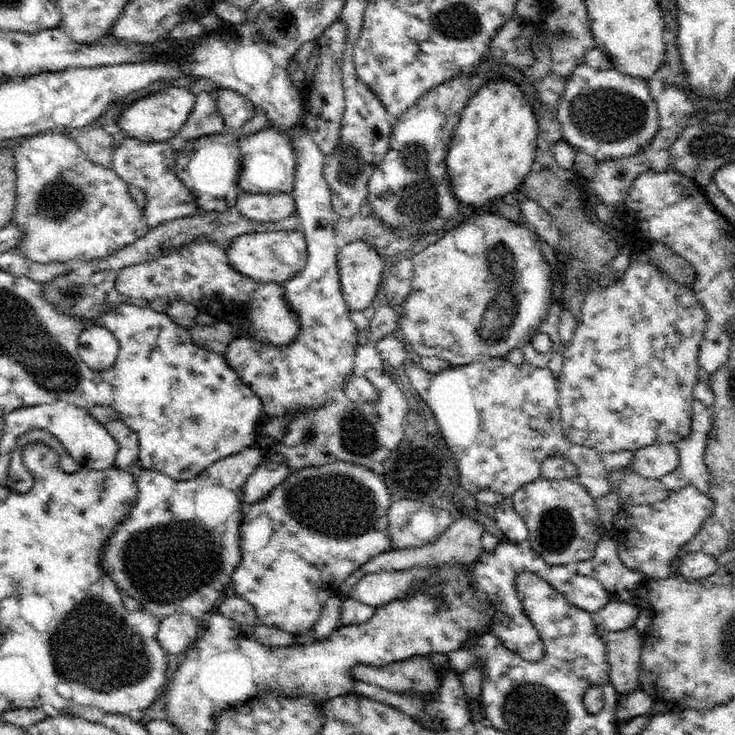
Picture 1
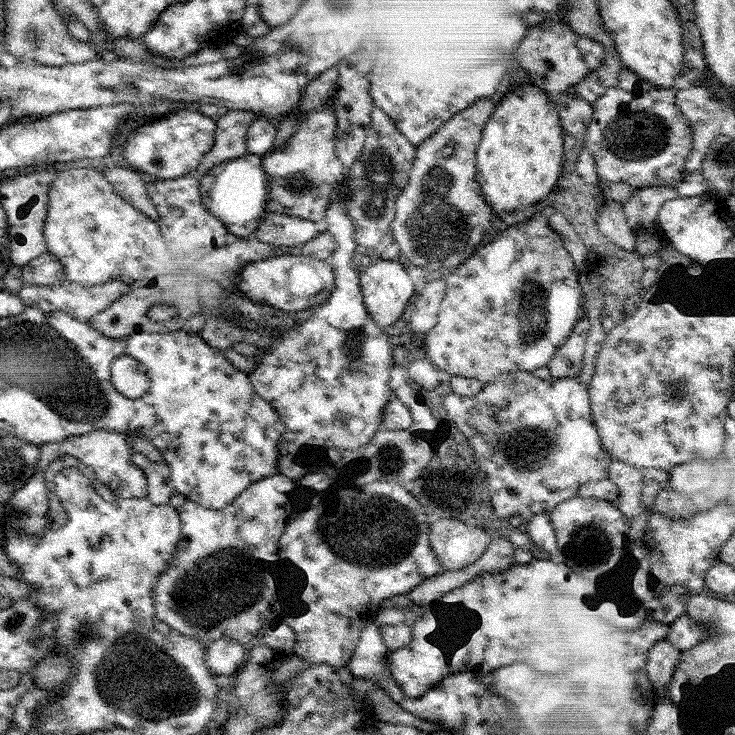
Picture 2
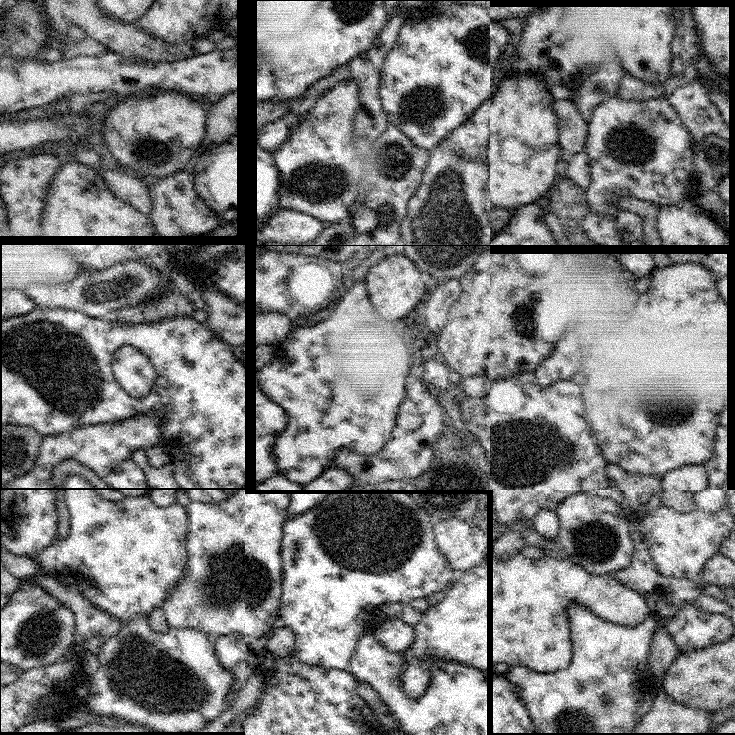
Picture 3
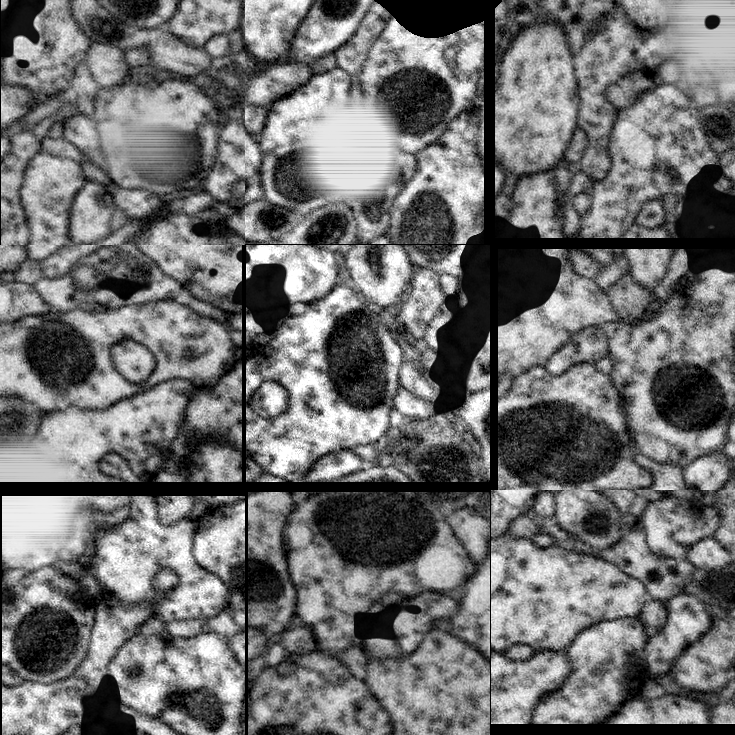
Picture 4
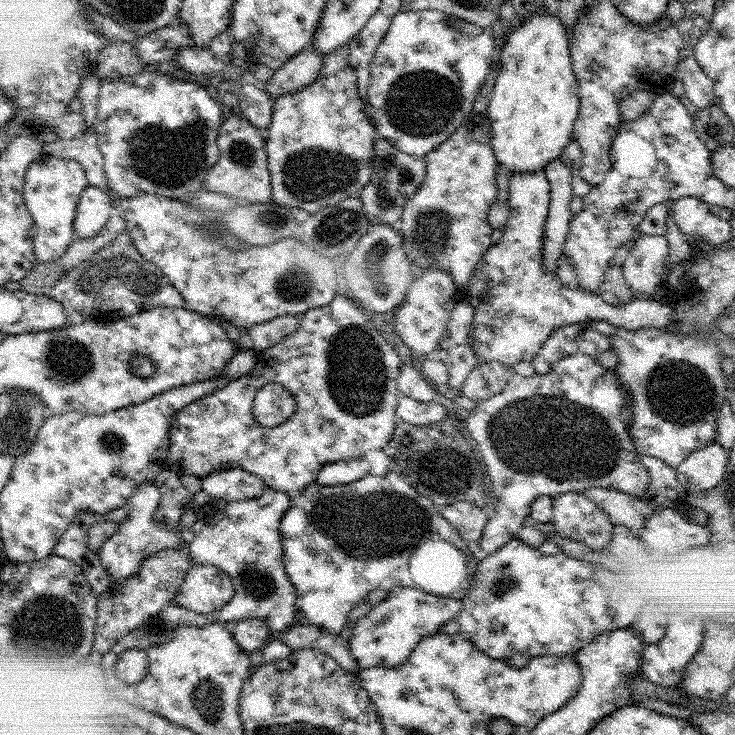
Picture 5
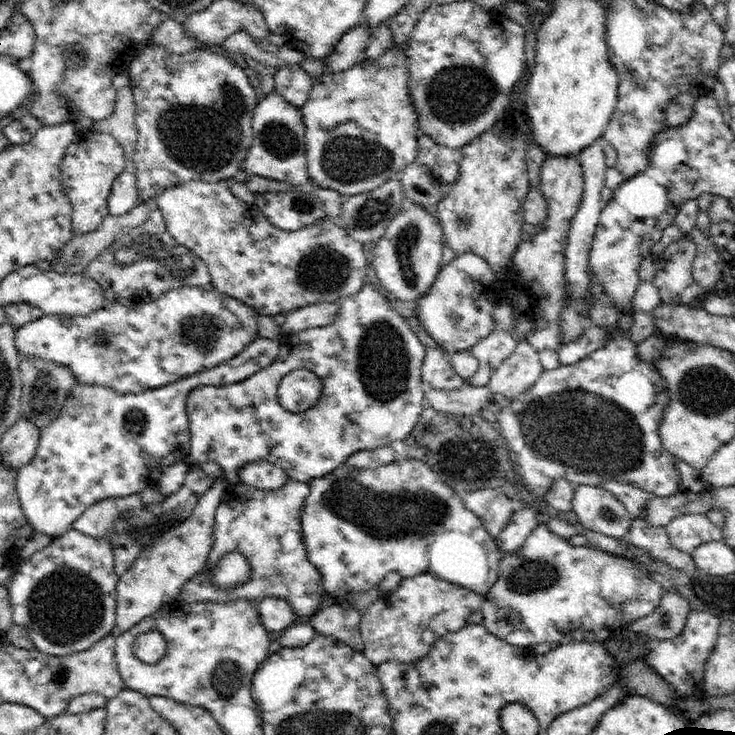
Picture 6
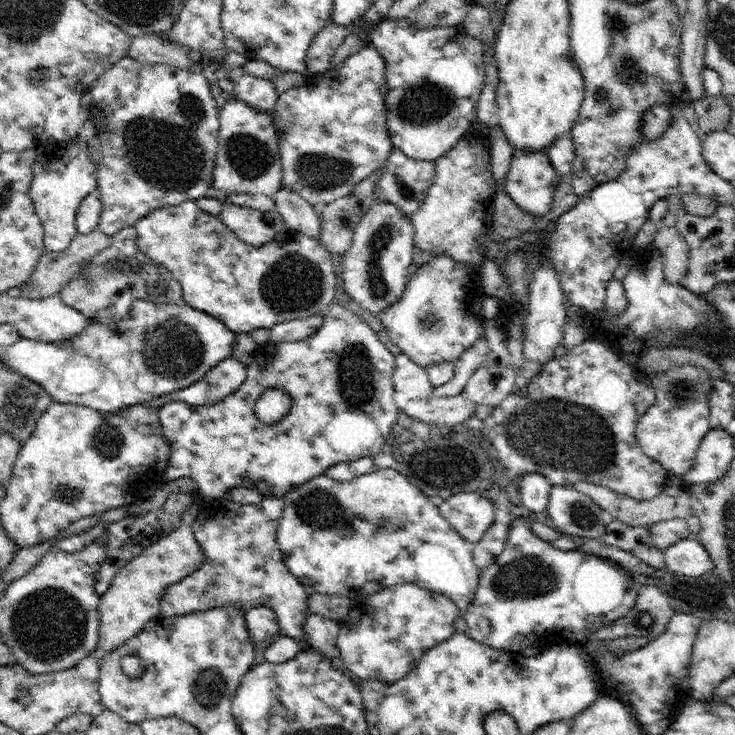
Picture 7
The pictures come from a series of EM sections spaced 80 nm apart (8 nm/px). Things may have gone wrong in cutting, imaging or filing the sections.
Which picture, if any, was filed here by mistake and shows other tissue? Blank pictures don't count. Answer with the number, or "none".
none

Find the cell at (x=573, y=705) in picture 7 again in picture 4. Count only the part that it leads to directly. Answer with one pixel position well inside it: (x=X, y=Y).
(x=460, y=723)

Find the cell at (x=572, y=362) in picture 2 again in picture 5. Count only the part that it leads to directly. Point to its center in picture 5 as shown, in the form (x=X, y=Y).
(x=575, y=339)

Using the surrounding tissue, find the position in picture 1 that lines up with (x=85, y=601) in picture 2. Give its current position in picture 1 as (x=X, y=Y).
(x=50, y=569)

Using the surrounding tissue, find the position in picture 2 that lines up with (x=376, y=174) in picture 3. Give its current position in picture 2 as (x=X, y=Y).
(x=365, y=174)

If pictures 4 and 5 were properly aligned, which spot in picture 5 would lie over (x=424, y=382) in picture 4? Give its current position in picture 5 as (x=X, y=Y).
(x=424, y=391)

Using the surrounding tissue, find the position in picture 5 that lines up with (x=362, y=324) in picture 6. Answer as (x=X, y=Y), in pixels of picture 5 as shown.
(x=334, y=336)

